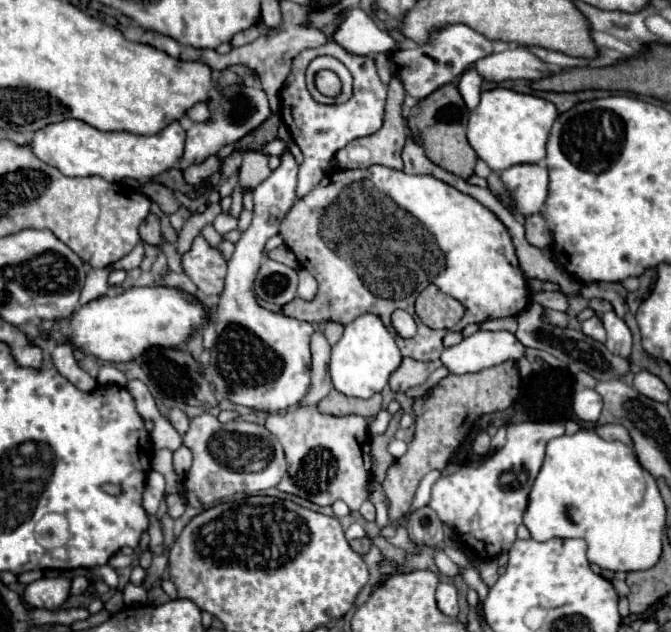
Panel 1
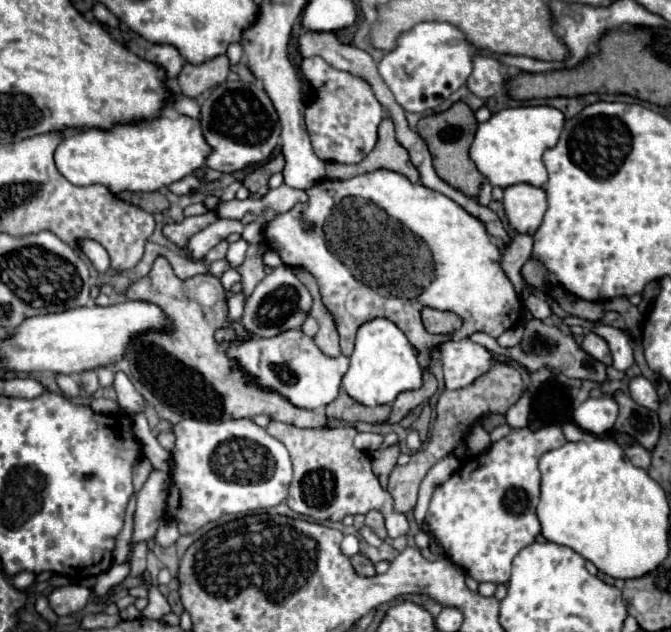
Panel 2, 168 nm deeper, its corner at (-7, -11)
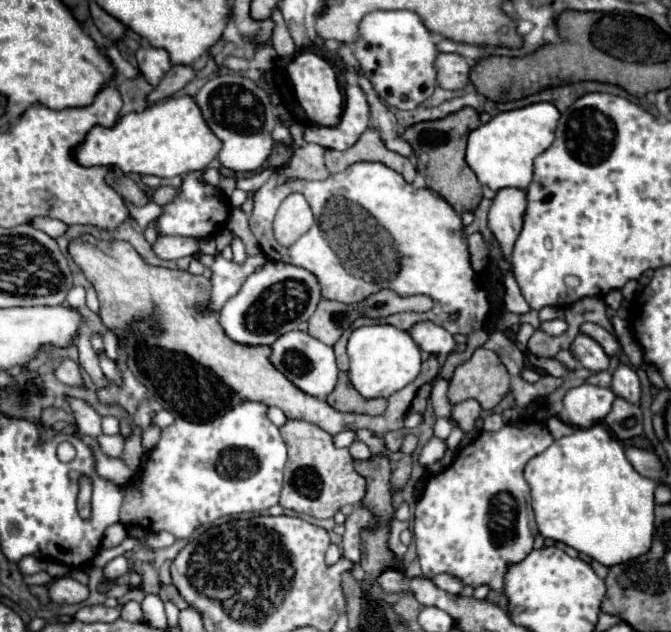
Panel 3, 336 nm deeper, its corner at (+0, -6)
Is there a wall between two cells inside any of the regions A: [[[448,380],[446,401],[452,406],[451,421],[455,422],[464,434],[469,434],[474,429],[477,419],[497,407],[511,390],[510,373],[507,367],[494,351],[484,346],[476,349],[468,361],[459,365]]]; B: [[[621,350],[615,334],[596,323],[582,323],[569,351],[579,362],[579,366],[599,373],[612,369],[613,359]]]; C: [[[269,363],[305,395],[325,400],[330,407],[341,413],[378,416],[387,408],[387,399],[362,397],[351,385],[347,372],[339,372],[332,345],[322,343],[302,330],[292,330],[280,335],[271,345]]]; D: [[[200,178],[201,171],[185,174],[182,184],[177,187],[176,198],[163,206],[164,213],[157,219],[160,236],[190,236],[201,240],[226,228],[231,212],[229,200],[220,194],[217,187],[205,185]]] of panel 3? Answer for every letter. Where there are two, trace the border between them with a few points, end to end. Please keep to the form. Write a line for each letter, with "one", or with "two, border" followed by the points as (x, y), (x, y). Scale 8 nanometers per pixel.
A: two, border (452, 407), (457, 402), (473, 398), (484, 412)
B: two, border (580, 333), (583, 332), (591, 336), (612, 359)
C: two, border (339, 372), (333, 388), (325, 399)
D: one

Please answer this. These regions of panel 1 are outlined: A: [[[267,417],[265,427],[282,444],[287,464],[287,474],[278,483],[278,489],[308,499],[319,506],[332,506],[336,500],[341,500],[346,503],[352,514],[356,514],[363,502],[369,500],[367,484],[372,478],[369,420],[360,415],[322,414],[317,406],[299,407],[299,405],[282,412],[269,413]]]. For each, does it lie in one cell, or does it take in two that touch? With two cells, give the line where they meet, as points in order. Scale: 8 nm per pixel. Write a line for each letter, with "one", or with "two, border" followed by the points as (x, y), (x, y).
A: one

